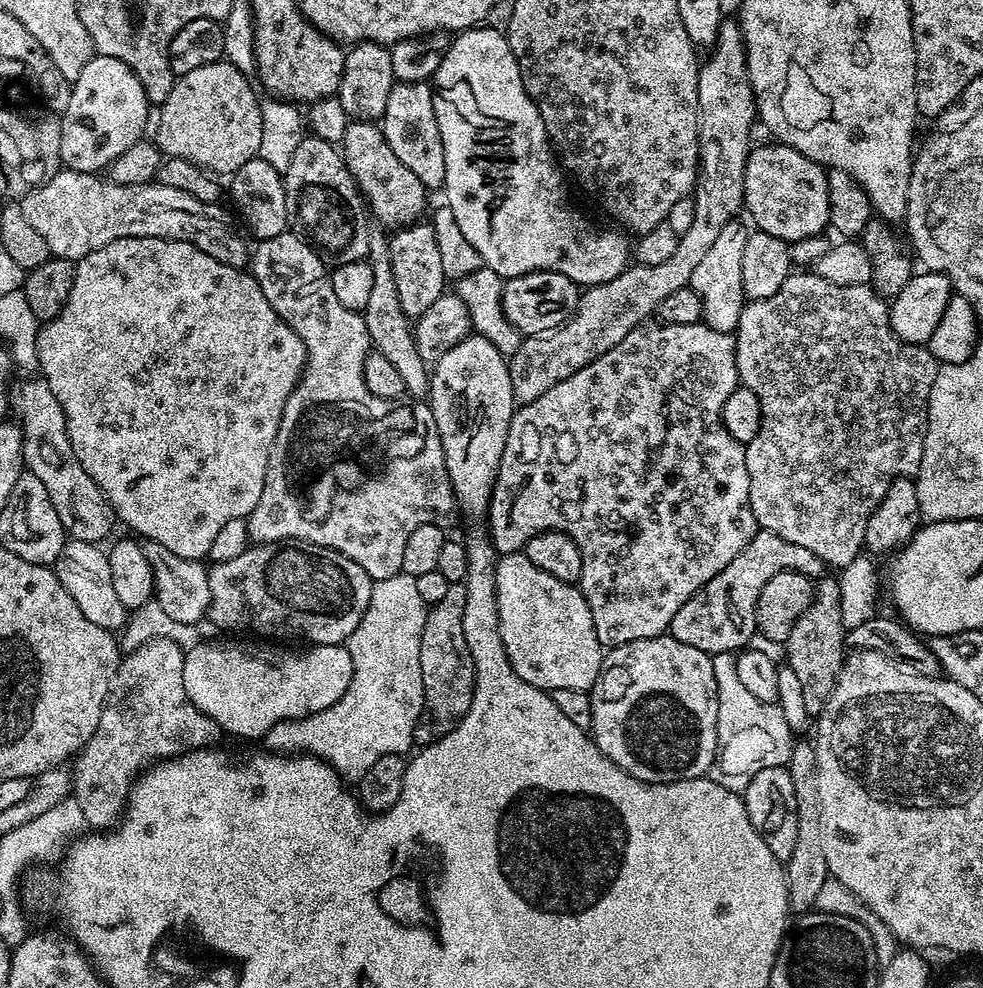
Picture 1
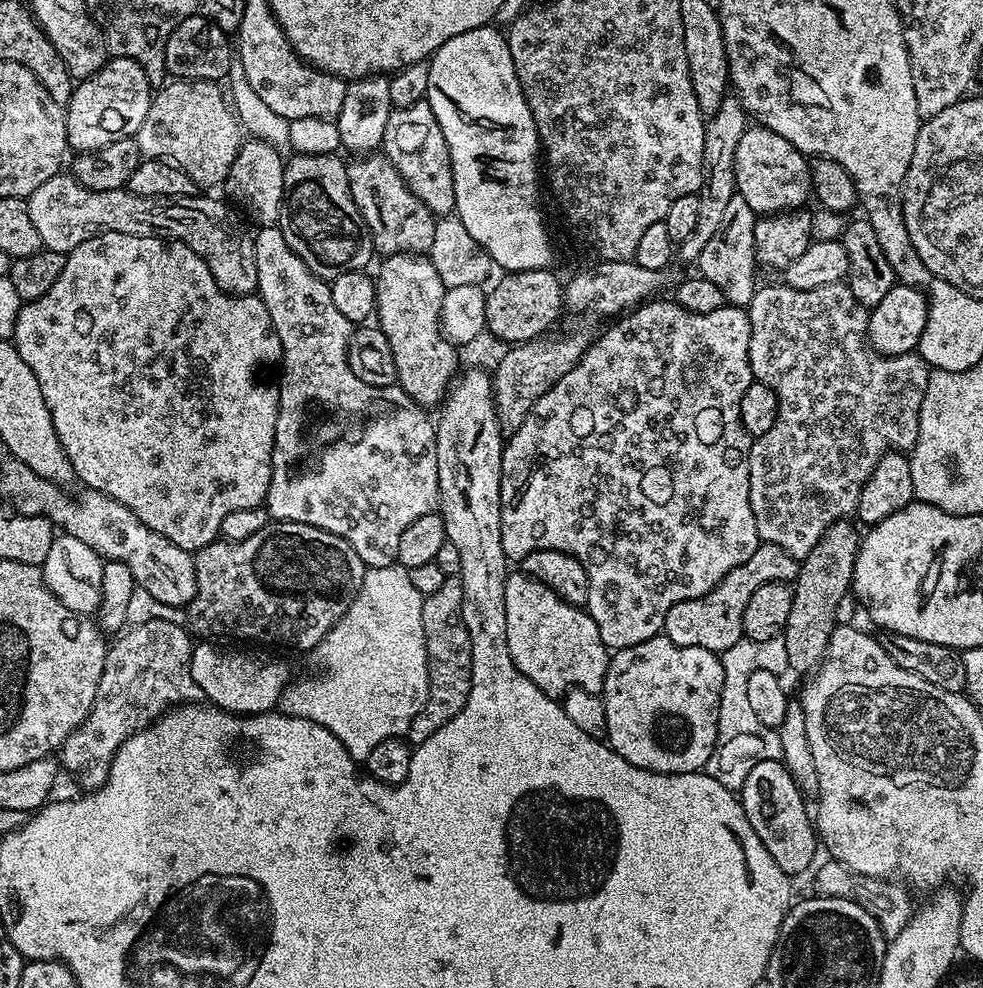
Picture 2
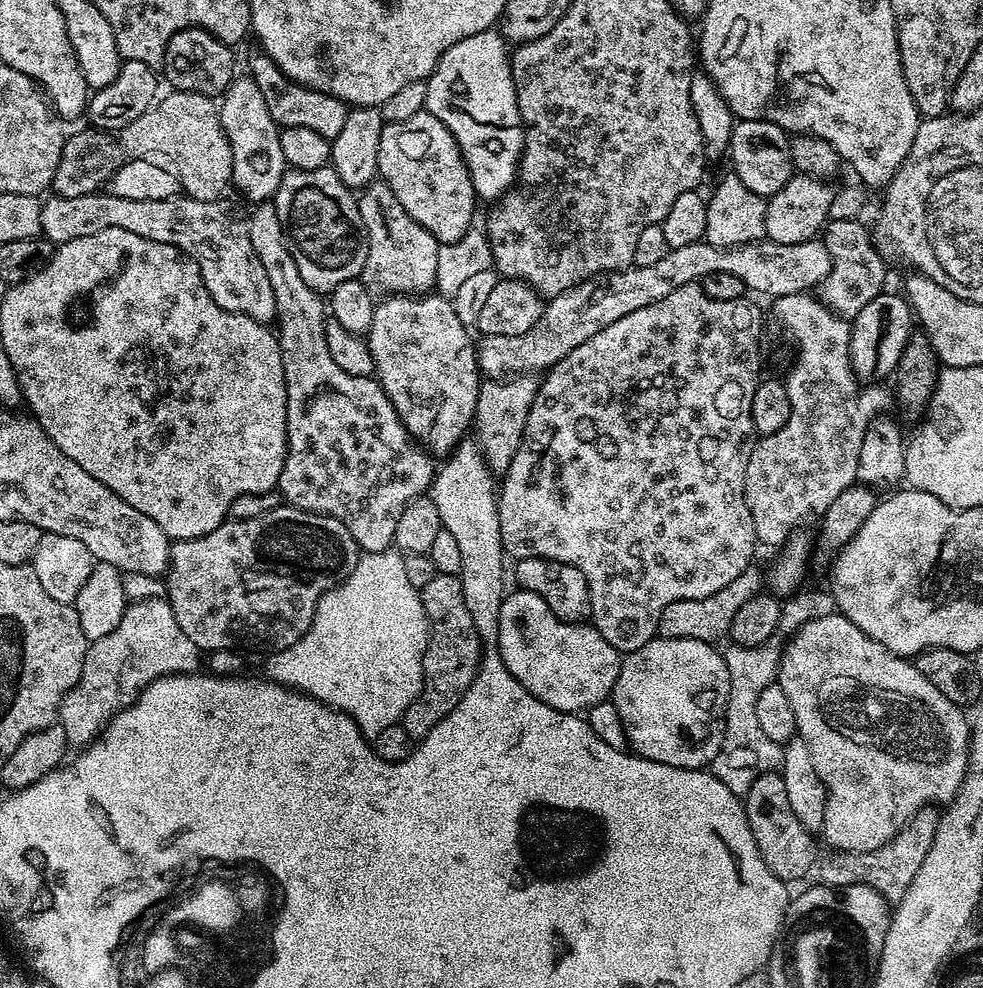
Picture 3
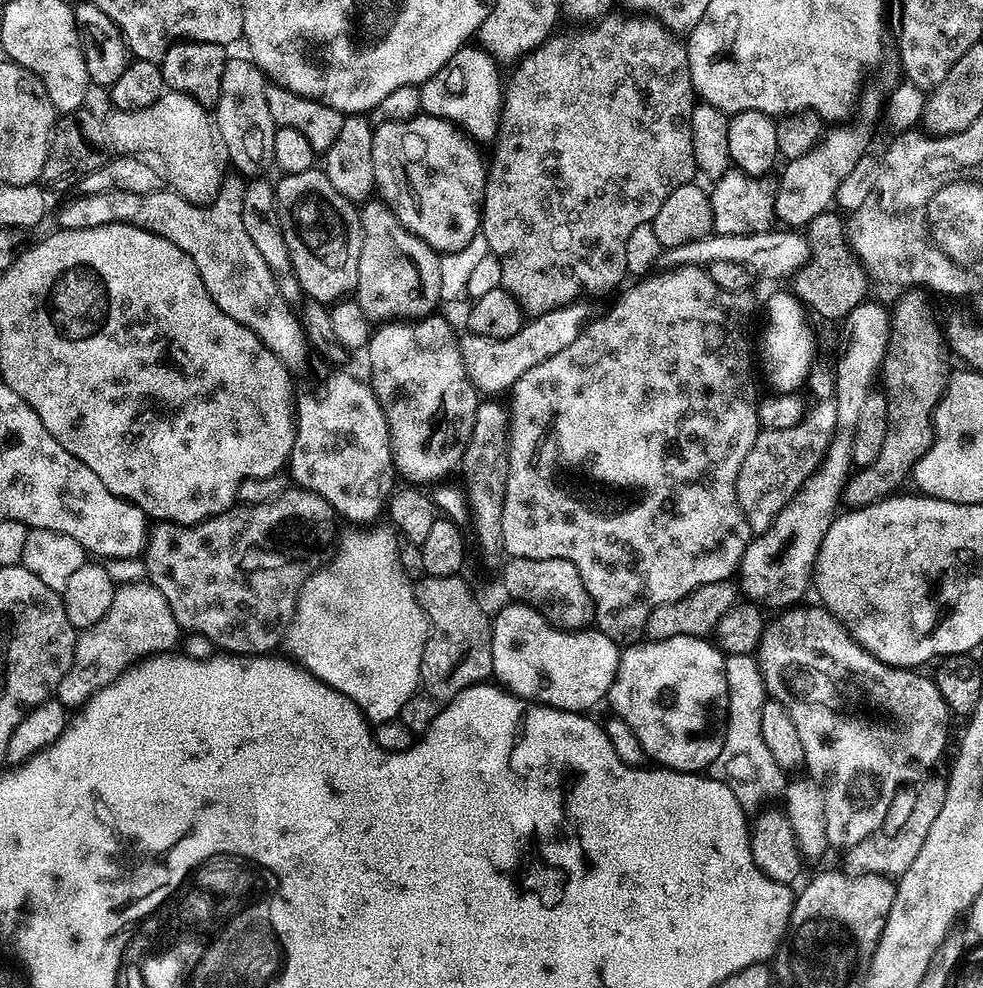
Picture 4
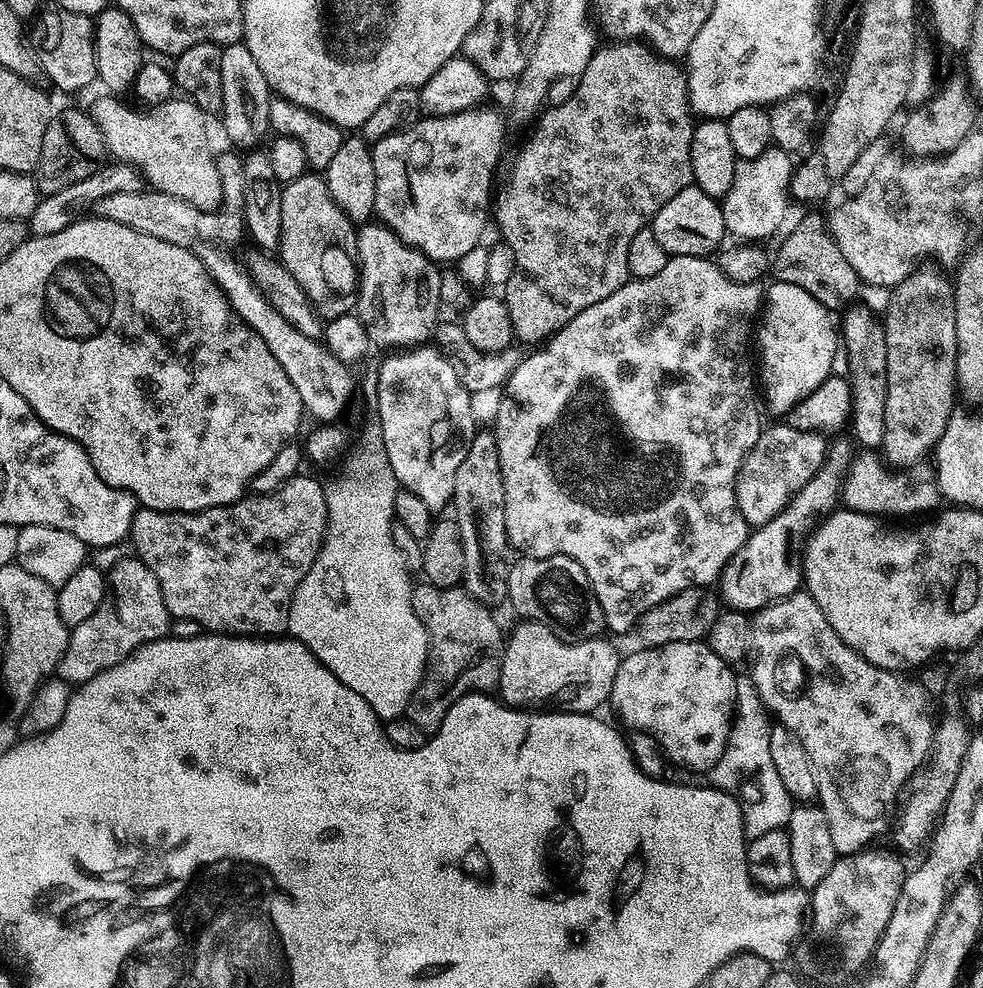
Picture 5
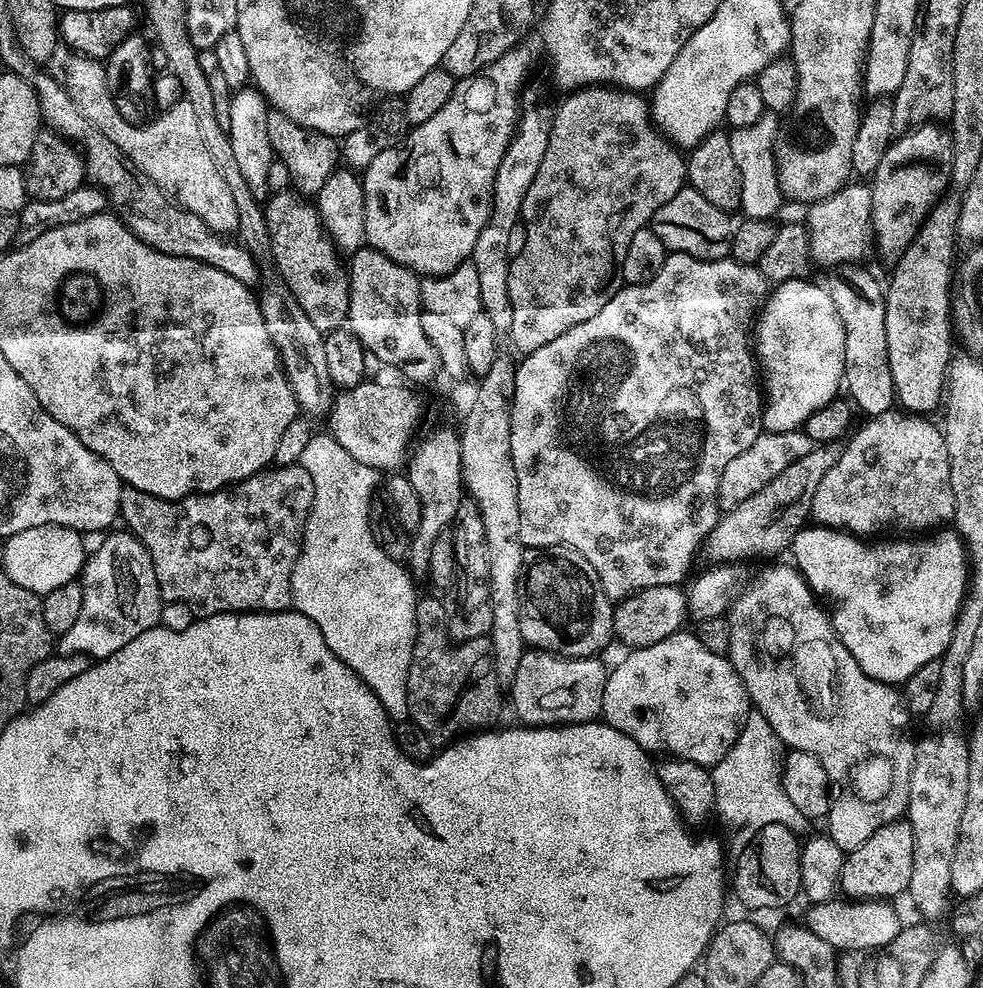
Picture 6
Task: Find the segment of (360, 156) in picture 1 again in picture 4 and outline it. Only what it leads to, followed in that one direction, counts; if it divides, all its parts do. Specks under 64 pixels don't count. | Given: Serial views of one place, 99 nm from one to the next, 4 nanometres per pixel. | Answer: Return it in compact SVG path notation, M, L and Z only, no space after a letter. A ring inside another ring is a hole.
M379 198L369 199L359 214L364 237L362 254L358 254L354 299L362 306L366 318L373 322L415 322L433 315L442 304L441 253L422 242L422 238L410 234Z

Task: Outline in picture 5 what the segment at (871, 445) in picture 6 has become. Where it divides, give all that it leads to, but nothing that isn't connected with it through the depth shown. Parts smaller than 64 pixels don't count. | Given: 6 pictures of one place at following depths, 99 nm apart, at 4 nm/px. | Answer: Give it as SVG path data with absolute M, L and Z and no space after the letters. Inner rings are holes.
M872 450L861 451L849 464L842 489L842 504L845 509L880 518L883 517L883 512L888 516L916 516L919 512L935 513L941 507L940 488L931 467L912 466L907 469L908 476L903 476L900 473L903 471L893 470L876 455Z

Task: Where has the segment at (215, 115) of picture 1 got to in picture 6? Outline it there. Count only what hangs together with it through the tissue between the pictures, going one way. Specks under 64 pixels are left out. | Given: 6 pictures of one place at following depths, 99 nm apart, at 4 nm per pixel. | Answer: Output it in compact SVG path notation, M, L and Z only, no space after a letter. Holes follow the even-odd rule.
M72 58L68 64L68 73L62 76L74 106L95 128L102 130L118 150L133 164L137 172L150 178L165 196L174 198L181 208L190 210L206 222L216 232L231 233L240 223L240 211L234 206L230 186L214 170L210 150L202 143L202 133L198 130L198 114L190 110L160 112L157 120L149 124L131 124L120 113L121 105L117 97L108 89L108 69L96 58Z

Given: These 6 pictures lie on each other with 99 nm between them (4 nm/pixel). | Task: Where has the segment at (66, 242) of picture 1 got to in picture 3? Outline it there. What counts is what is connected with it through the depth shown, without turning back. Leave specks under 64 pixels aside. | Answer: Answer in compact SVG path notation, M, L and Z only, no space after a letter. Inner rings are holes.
M103 191L82 198L52 194L47 199L40 205L40 230L43 239L51 240L53 245L107 228L130 230L130 234L166 242L198 262L206 290L210 290L210 298L214 298L222 310L245 312L260 324L271 325L276 320L274 290L270 278L266 278L266 269L258 262L258 254L254 254L254 246L250 246L247 223L224 202L194 200L183 194L158 202L137 202L131 198L114 198Z

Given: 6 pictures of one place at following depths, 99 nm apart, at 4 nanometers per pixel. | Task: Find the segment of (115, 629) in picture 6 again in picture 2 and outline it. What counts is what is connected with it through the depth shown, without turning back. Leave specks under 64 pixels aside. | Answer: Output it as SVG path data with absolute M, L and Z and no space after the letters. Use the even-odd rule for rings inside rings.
M144 620L141 624L134 624L123 634L117 635L113 639L117 639L116 641L111 641L106 654L106 666L98 682L94 706L80 727L70 734L70 738L66 738L63 748L58 752L58 760L63 771L67 775L69 772L70 775L76 776L77 782L84 787L81 788L84 790L95 790L103 786L108 777L112 759L116 756L120 745L126 743L134 733L148 727L153 720L164 715L173 706L201 699L200 687L196 685L190 674L194 640L189 629L183 623L175 624L172 620Z

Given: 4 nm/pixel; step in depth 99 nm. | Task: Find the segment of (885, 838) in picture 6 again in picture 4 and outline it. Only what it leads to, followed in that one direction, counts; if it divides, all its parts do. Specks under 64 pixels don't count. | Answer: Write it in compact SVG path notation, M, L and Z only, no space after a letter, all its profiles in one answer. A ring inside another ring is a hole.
M826 870L816 875L793 901L789 923L796 921L796 916L804 920L804 916L816 916L816 912L824 912L824 916L840 916L856 936L860 936L860 948L864 952L874 952L885 928L885 919L889 916L893 905L896 884L889 877L876 875L873 872L851 874L843 870Z

